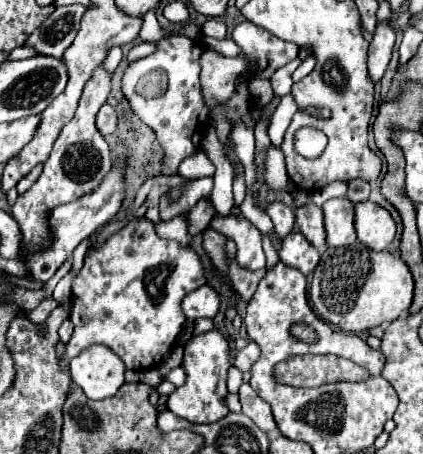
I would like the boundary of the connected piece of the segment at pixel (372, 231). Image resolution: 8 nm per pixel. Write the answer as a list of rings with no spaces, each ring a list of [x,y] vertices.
[[[363,201],[355,205],[357,239],[373,251],[383,251],[395,237],[395,221],[387,209],[377,203]]]

